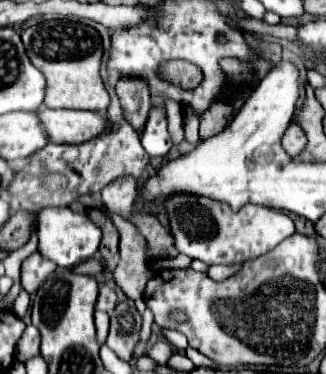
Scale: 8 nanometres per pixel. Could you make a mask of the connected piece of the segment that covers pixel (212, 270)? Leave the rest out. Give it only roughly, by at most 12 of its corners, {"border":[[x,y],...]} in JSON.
{"border":[[244,262],[229,267],[212,265],[207,275],[223,281],[238,272]]}

